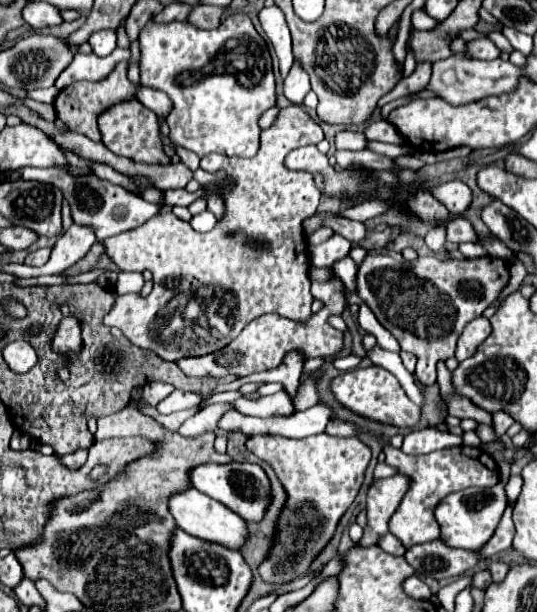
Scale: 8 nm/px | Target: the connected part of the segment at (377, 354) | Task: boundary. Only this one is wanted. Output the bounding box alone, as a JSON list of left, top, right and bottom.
[368,345,422,405]

